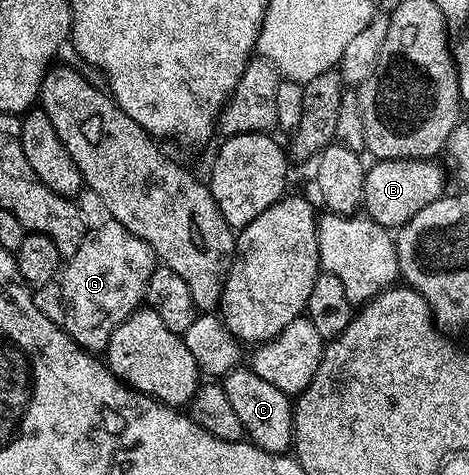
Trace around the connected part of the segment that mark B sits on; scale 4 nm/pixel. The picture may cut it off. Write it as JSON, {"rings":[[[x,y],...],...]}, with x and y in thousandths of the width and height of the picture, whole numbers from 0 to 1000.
{"rings":[[[814,333],[797,339],[778,360],[774,387],[774,442],[787,459],[823,480],[853,480],[861,476],[885,446],[902,446],[910,429],[936,421],[951,406],[949,366],[930,349],[932,341],[910,333]]]}

